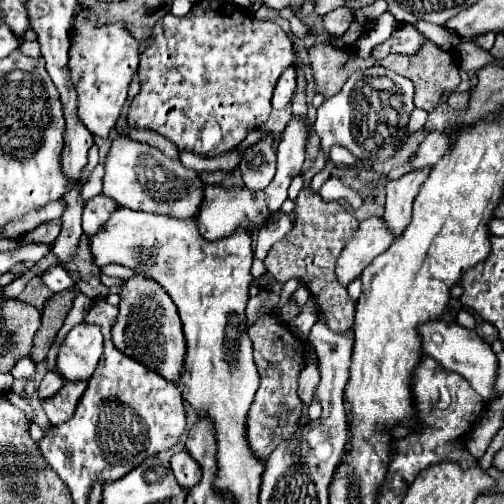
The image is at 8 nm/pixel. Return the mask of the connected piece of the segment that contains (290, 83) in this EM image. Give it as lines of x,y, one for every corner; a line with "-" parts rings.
288,67
278,83
276,83
276,89
274,89
274,97
272,97
272,107
274,109
284,109
292,97
294,97
294,89
296,89
296,71
294,67

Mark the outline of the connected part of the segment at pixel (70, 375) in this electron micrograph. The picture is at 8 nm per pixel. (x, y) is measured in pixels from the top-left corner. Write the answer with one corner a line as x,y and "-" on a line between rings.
82,321
66,335
58,353
56,371
70,381
88,379
102,357
102,349
104,337
100,325

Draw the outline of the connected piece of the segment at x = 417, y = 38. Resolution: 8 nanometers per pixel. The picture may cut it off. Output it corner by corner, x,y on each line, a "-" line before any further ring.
400,25
388,41
384,41
384,43
380,43
380,45
374,47
372,55
376,59
382,59
388,53
414,53
414,51
420,49
422,41
426,41
426,37
420,35
414,27

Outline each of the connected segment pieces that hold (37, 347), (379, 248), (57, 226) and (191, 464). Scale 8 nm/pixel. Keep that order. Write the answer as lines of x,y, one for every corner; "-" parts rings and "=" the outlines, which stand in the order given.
66,289
62,293
56,293
52,295
44,309
42,309
42,323
40,323
40,329
34,337
34,349
30,353
30,357
40,363
46,359
46,353
58,333
58,329
62,327
72,303
74,303
74,297
76,297
76,289
=
368,217
360,221
354,239
348,241
342,255
336,261
336,275
342,285
354,281
364,267
368,267
380,253
384,253
394,241
388,223
382,217
=
52,219
52,221
42,223
42,225
40,225
40,227
36,227
34,231
26,233
24,241
26,241
26,243
28,243
28,241
38,241
38,243
42,243
42,241
44,241
44,243
52,245
60,231
62,231
62,221
60,221
60,219
=
186,449
180,451
180,453
176,453
176,455
172,455
170,465
172,465
172,471
174,471
178,483
184,489
192,489
194,483
198,483
200,477
202,477
200,465
190,457
190,453

